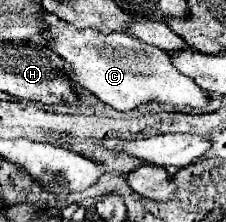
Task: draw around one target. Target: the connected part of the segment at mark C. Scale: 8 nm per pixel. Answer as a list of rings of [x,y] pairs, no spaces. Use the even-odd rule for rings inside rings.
[[[60,20],[60,24],[48,26],[46,32],[50,34],[50,42],[46,44],[46,48],[56,52],[62,60],[70,64],[70,80],[120,112],[130,112],[138,104],[150,100],[172,102],[178,106],[188,104],[194,108],[200,108],[208,102],[204,90],[198,88],[198,84],[188,80],[186,76],[182,76],[170,64],[168,52],[144,44],[140,38],[134,38],[126,32],[102,34],[94,28],[78,30],[64,20]]]

